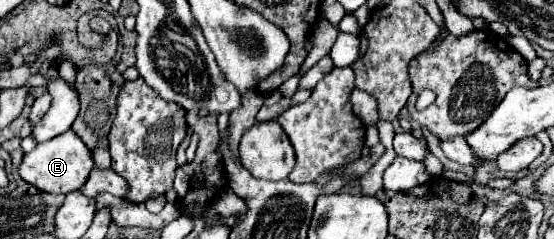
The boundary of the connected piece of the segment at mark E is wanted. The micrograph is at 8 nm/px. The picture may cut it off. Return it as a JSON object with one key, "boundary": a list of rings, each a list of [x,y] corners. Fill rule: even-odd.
{"boundary":[[[70,129],[46,143],[38,143],[34,151],[26,153],[20,175],[24,181],[32,183],[34,187],[46,191],[46,193],[70,193],[80,189],[86,183],[86,177],[90,175],[90,169],[94,167],[92,151],[84,145],[84,141]]]}

